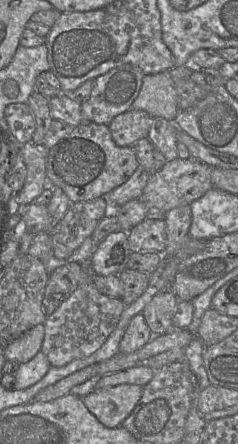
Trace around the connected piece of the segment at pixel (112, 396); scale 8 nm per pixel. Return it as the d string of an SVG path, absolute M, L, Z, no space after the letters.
M121 384L94 389L82 397L90 413L107 428L120 427L130 415L142 396L143 387Z

